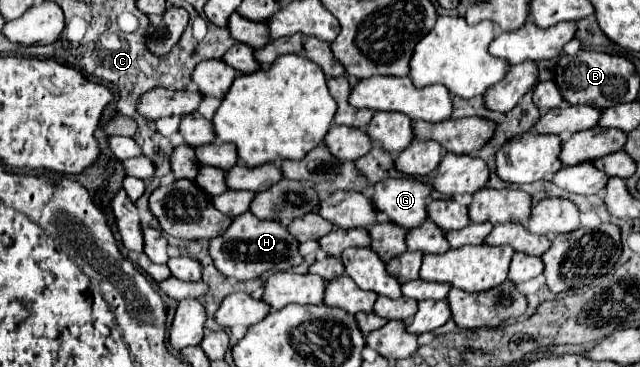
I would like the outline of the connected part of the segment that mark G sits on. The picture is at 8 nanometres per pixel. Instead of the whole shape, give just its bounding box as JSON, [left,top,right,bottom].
[372,177,432,229]

